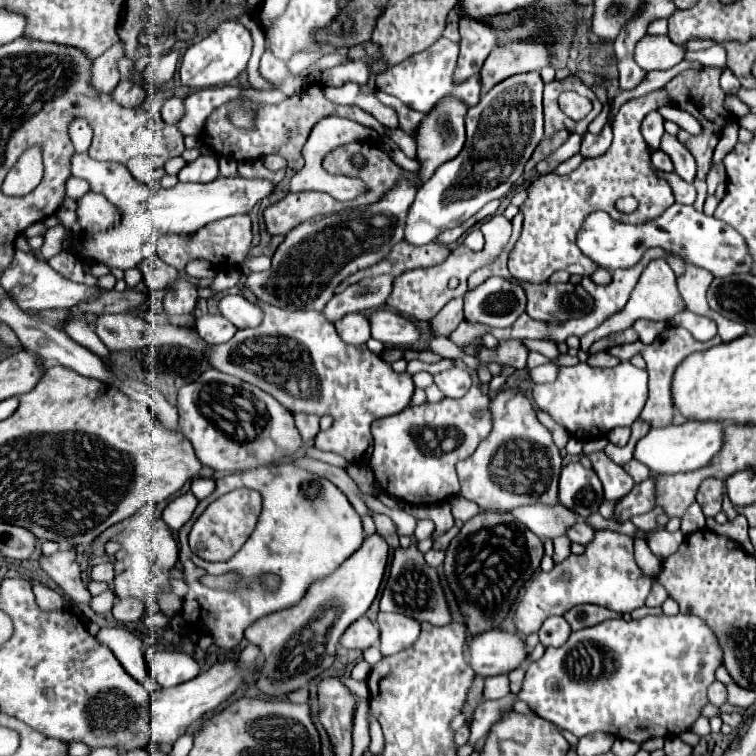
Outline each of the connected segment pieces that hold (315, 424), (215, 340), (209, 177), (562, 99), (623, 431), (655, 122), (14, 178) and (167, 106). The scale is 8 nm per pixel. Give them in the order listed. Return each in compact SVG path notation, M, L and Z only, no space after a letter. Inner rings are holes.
M297 412L297 414L295 414L295 424L297 424L301 436L305 438L305 442L307 442L309 438L315 438L317 432L319 432L319 416Z
M205 314L205 316L197 318L195 328L197 328L197 334L213 346L229 342L233 338L233 334L237 332L237 328L219 314Z
M199 156L195 162L185 164L179 172L181 182L213 182L219 176L219 166L215 156Z
M563 92L559 96L559 108L571 118L571 120L581 120L591 112L591 100L583 98L575 92Z
M631 427L616 428L611 434L609 434L609 436L607 436L607 438L609 438L610 443L623 447L628 443L630 435Z
M649 112L645 116L645 120L641 122L641 134L645 138L645 142L657 150L661 144L661 136L663 136L663 118L659 112Z
M31 148L19 158L19 162L7 174L7 178L3 182L3 192L7 196L29 194L41 182L41 178L43 178L41 150L39 148Z
M171 98L163 104L163 120L169 124L177 124L185 116L185 106L181 98Z

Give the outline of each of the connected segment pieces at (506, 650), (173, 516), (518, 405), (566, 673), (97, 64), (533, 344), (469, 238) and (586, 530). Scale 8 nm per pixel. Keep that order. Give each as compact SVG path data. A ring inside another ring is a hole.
M487 630L471 636L465 652L469 666L481 678L507 674L521 666L527 656L523 640L517 634L501 630Z
M187 492L187 494L175 498L173 502L169 502L167 508L163 510L163 520L165 520L165 524L167 524L171 530L179 530L179 528L191 518L191 514L193 514L197 502L199 502L199 500L197 500L191 492Z
M503 390L491 400L493 430L467 460L457 464L461 496L475 502L481 510L507 512L517 506L557 500L557 480L561 456L551 434L539 424L535 410L519 390Z
M645 616L639 620L605 620L597 626L571 632L569 640L559 648L547 648L545 654L527 666L525 682L519 700L527 702L535 714L573 732L577 738L605 732L617 738L629 738L643 744L655 736L679 736L687 732L699 718L701 708L707 704L707 686L715 680L715 668L721 664L721 648L715 634L697 616ZM593 652L597 654L597 664L593 664Z
M123 40L115 42L109 50L105 50L105 54L101 54L101 58L97 58L93 62L93 80L91 84L101 90L101 92L111 92L117 82L121 80L119 70L117 70L117 62L125 58L125 46Z
M527 340L525 342L531 351L537 351L549 359L557 358L560 354L555 342L545 340Z
M473 228L471 232L467 232L467 236L465 236L465 246L469 246L471 250L483 250L485 238L479 228Z
M577 524L567 532L567 538L571 538L573 542L579 542L583 546L587 546L593 540L593 536L595 536L595 530L589 528L587 524Z

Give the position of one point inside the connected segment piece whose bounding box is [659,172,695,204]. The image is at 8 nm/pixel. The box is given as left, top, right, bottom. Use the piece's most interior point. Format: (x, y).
(684, 192)

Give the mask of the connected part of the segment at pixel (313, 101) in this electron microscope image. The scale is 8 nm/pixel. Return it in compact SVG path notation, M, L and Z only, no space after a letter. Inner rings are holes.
M313 82L305 88L305 92L295 94L285 98L283 102L275 104L275 106L263 106L259 112L259 118L255 122L253 130L241 130L241 128L233 128L233 124L227 120L227 108L217 108L205 122L205 144L209 148L215 150L215 154L219 156L227 156L233 160L259 160L263 156L269 154L279 154L283 156L287 162L295 162L301 158L301 150L305 146L305 140L311 132L311 128L325 116L341 116L341 118L349 118L353 122L359 122L363 126L375 128L379 134L387 134L391 136L391 140L405 152L407 158L417 158L417 144L413 142L413 138L409 138L403 130L389 130L385 126L381 126L373 116L369 116L367 112L363 112L357 106L339 106L333 104L325 98L323 94L323 84L321 82Z

